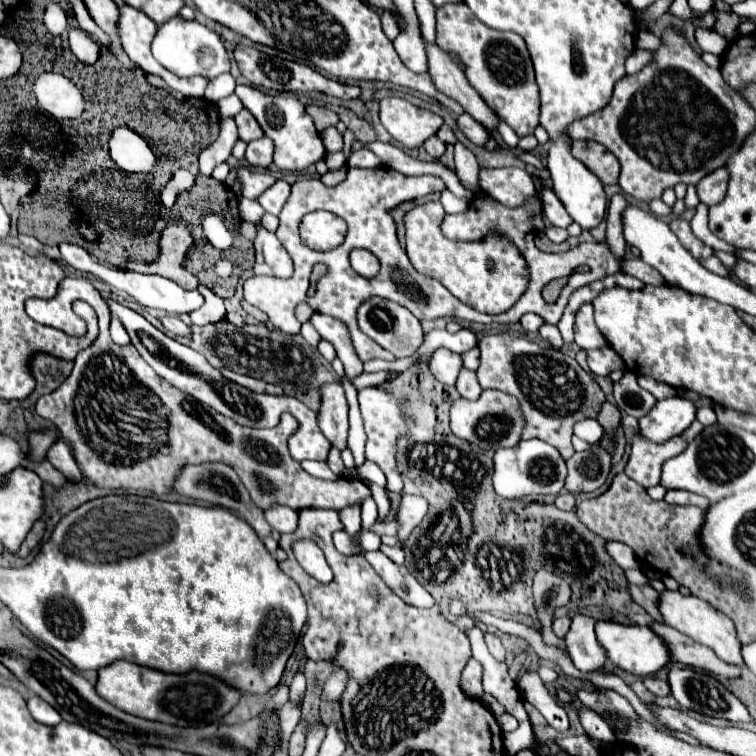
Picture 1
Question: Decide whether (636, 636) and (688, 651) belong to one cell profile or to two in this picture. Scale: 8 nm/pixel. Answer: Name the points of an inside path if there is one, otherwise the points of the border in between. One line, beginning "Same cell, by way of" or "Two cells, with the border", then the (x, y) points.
Two cells, with the border (650, 624), (652, 631), (655, 631), (668, 644), (668, 649), (670, 650), (673, 661)

